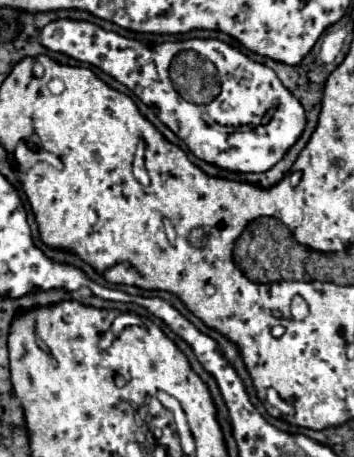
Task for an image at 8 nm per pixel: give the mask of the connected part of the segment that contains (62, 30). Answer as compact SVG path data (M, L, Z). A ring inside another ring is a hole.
M55 20L43 28L41 44L47 50L61 52L79 62L87 62L113 76L143 104L147 104L199 160L229 172L271 170L301 138L307 126L301 102L281 84L277 74L221 40L185 40L145 46L115 32L105 32L91 22ZM181 50L195 50L205 58L195 52ZM171 82L177 92L167 92ZM185 100L193 104L187 104Z

